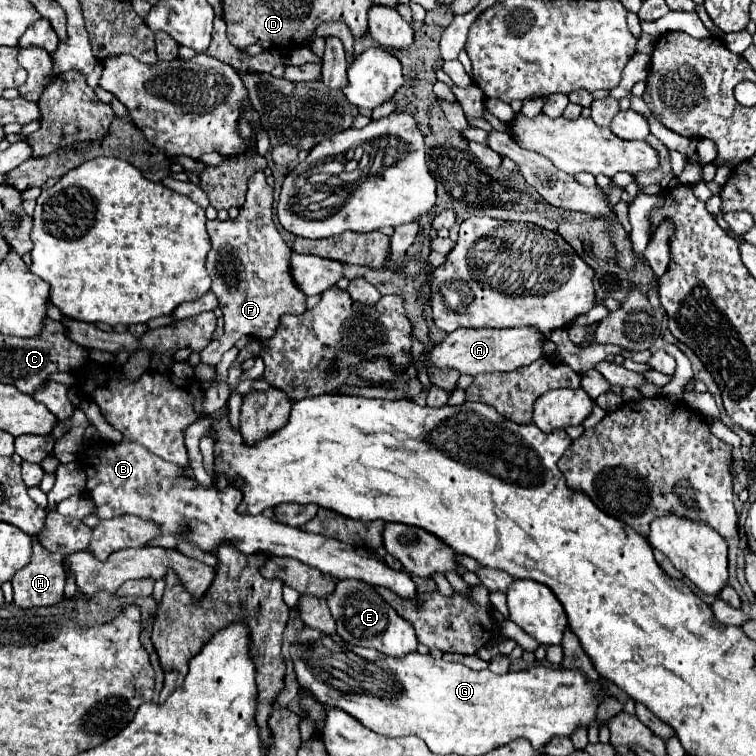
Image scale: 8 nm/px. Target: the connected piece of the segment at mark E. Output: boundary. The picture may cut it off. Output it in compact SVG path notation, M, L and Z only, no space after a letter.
M357 579L337 581L335 593L327 597L327 603L329 603L333 619L337 621L337 633L347 643L377 649L383 655L391 655L391 657L399 657L399 655L417 651L417 637L415 637L411 623L407 623L403 617L399 617L397 611L391 605L387 605L373 591L371 585L357 581Z

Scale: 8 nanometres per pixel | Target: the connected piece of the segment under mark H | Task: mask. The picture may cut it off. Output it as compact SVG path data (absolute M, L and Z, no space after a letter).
M33 541L33 553L27 567L13 577L15 603L19 607L55 605L63 597L65 567L63 555L47 551L39 541Z

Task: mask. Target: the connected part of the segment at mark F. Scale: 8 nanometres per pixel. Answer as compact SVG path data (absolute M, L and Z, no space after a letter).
M257 171L247 189L247 201L237 219L207 221L211 237L211 251L207 255L207 273L213 279L211 291L219 299L219 309L225 319L225 333L219 341L211 341L199 355L201 363L217 365L225 351L229 351L243 335L255 339L271 339L285 313L303 315L307 311L307 295L291 279L291 249L281 239L273 223L273 187L267 185L265 173Z

